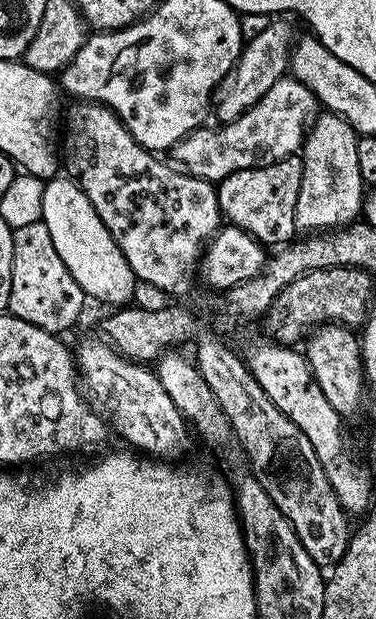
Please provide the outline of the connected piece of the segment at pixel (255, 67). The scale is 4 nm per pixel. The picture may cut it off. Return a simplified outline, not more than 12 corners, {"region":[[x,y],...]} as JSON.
{"region":[[276,17],[245,42],[214,96],[221,124],[246,113],[290,67]]}

